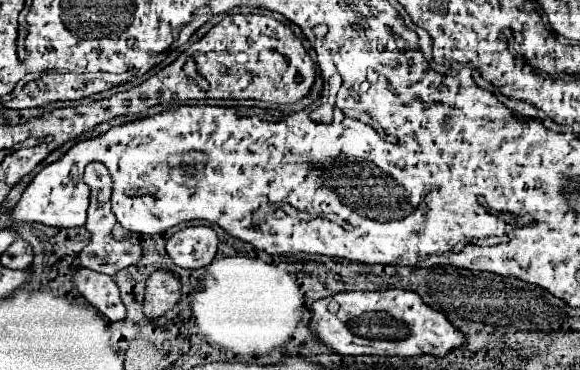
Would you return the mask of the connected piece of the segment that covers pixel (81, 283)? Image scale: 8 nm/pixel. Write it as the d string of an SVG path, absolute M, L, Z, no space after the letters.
M80 268L74 272L74 286L108 320L118 322L126 318L126 306L120 300L120 290L112 276L102 276L98 272Z

